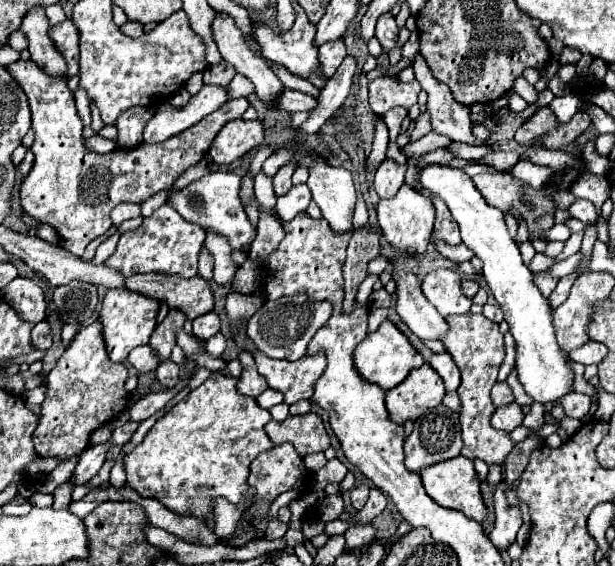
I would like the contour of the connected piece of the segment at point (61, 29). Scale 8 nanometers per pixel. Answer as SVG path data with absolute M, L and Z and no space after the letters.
M66 19L60 25L54 25L50 29L50 37L54 39L58 51L64 55L68 63L68 77L78 73L78 29L76 25Z

